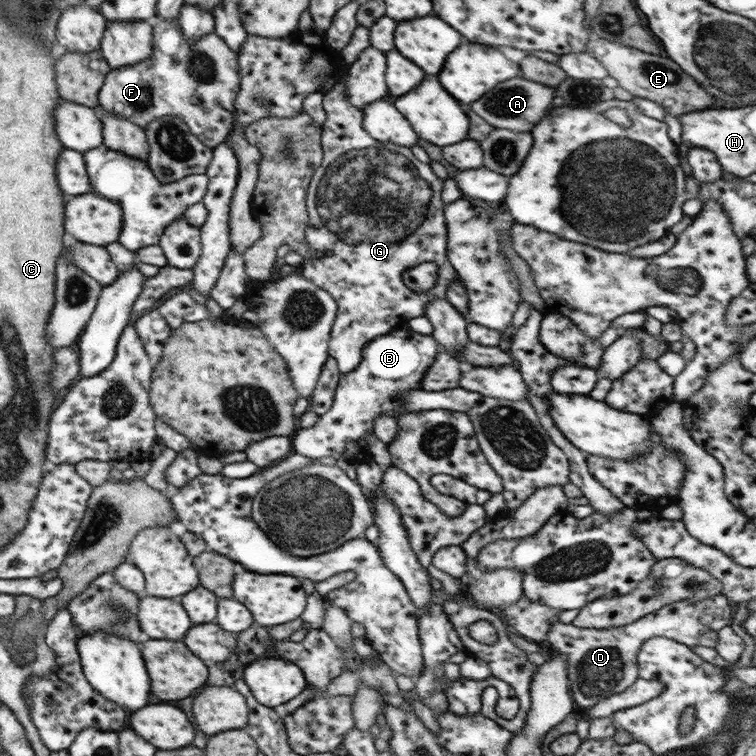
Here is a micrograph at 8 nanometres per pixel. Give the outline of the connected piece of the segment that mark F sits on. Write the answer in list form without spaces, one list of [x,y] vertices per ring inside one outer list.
[[[154,16],[150,22],[153,24],[151,57],[133,66],[111,69],[97,96],[99,106],[116,118],[129,120],[142,128],[167,114],[179,116],[189,126],[193,138],[213,149],[225,142],[234,127],[235,98],[240,86],[238,52],[234,52],[214,32],[195,40],[194,44],[188,44],[176,18],[167,20]]]

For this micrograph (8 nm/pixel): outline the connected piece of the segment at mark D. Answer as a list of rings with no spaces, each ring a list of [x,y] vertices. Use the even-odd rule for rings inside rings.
[[[720,593],[712,598],[701,601],[684,599],[664,605],[662,608],[639,618],[636,622],[620,627],[608,627],[604,629],[580,628],[574,626],[572,623],[564,624],[558,621],[552,624],[545,640],[546,642],[550,642],[556,650],[567,656],[567,669],[572,698],[578,706],[589,709],[593,704],[600,702],[612,693],[620,694],[624,692],[624,689],[628,688],[639,677],[637,654],[649,638],[663,636],[664,638],[670,638],[676,642],[685,644],[690,648],[700,645],[715,648],[717,632],[721,628],[730,625],[731,620],[733,618],[730,601],[727,599],[727,596]]]

